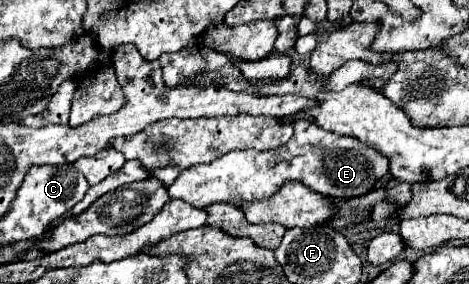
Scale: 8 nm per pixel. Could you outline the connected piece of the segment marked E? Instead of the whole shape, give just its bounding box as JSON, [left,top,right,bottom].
[167,118,389,210]

